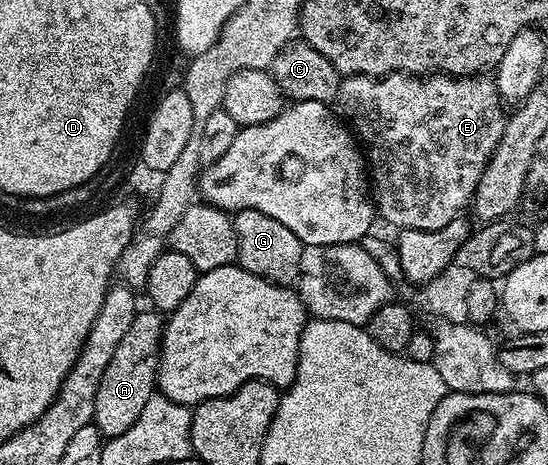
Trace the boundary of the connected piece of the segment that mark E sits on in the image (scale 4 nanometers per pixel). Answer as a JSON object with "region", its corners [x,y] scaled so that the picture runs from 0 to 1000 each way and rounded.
{"region":[[[730,157],[690,166],[682,161],[637,161],[620,168],[615,230],[666,327],[666,351],[673,361],[673,417],[690,469],[693,462],[703,477],[715,480],[721,492],[786,497],[805,492],[807,486],[818,484],[819,475],[843,465],[854,452],[859,424],[867,417],[870,398],[878,389],[878,372],[885,372],[885,355],[892,355],[892,346],[900,338],[900,320],[907,320],[907,308],[914,303],[922,239],[916,239],[911,228],[914,228],[914,215],[911,196],[903,189],[903,172],[881,157],[850,166],[832,166],[814,157],[788,157],[774,163]]]}

